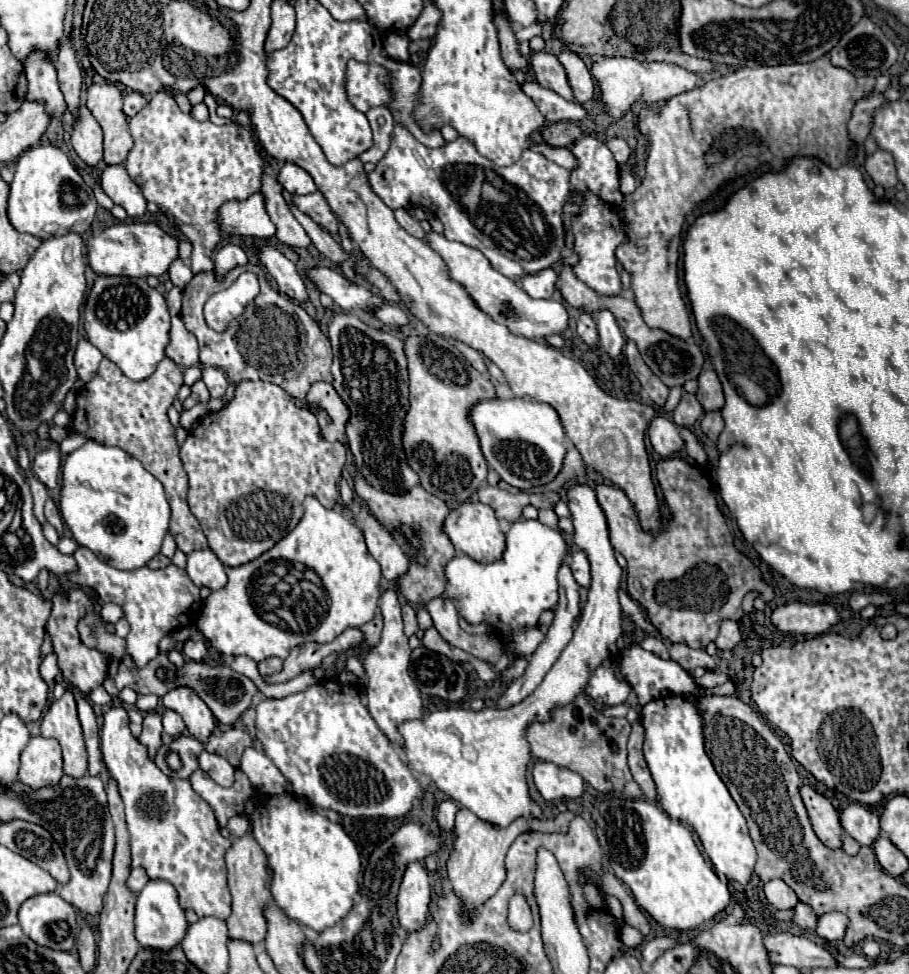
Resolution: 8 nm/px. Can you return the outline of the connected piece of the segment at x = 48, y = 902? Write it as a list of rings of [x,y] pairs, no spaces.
[[[47,892],[47,894],[37,894],[37,896],[27,898],[19,908],[19,924],[25,936],[35,940],[37,944],[43,944],[55,950],[71,950],[75,944],[77,930],[79,930],[77,910],[69,902],[65,902],[57,892]]]

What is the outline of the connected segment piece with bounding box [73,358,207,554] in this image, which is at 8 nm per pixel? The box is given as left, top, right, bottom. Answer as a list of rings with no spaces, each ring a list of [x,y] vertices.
[[[163,358],[157,370],[145,380],[129,380],[111,360],[103,360],[97,376],[85,384],[77,396],[77,412],[73,416],[75,432],[85,432],[91,440],[105,446],[123,448],[127,454],[137,458],[145,470],[149,470],[165,488],[171,506],[171,528],[177,550],[189,554],[197,548],[205,548],[207,540],[187,506],[187,472],[179,458],[179,448],[175,442],[175,428],[167,418],[177,390],[183,384],[181,368],[171,360]]]

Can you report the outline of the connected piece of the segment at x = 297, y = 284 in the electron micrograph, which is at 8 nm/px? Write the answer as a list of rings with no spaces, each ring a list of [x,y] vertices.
[[[267,244],[259,246],[257,258],[259,258],[259,264],[267,270],[267,274],[277,282],[281,292],[285,292],[287,296],[291,296],[299,302],[307,300],[307,290],[305,290],[305,282],[303,282],[301,274],[297,272],[295,264],[291,260],[287,260],[277,248],[267,246]]]

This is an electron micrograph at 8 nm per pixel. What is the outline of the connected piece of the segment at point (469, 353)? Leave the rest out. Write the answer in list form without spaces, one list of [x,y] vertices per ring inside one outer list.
[[[453,342],[455,344],[455,348],[469,360],[469,364],[473,366],[473,368],[477,368],[479,372],[483,372],[483,374],[487,374],[487,366],[485,366],[485,356],[479,352],[479,350],[475,350],[475,348],[471,348],[471,346],[467,346],[467,344],[463,344],[463,342]]]

